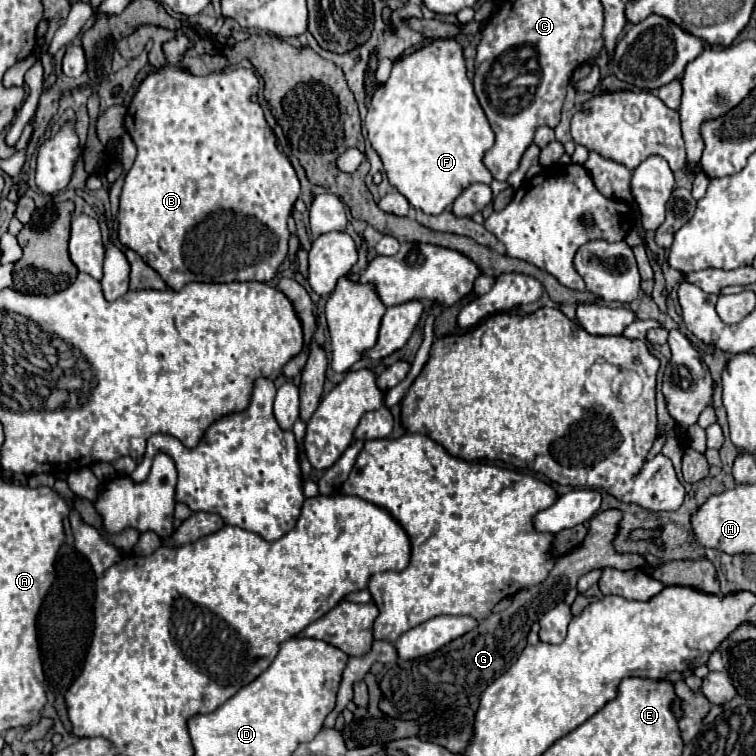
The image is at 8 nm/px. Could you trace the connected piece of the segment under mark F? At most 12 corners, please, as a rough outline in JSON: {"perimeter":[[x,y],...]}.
{"perimeter":[[463,46],[395,60],[365,126],[389,184],[441,214],[491,182]]}

